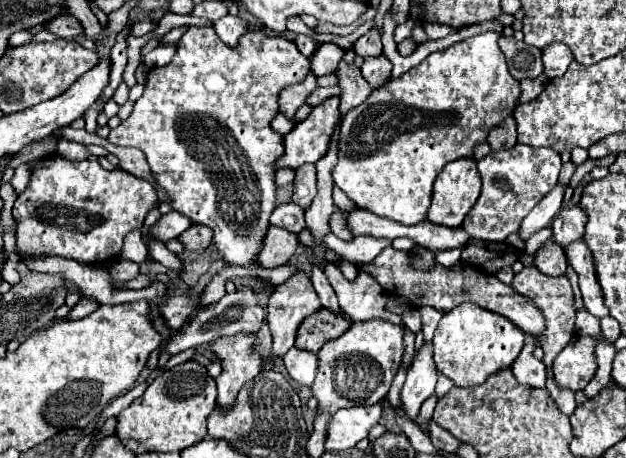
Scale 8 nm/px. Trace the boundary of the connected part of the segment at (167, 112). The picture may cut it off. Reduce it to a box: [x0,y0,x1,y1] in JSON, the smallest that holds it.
[108,27,310,267]

